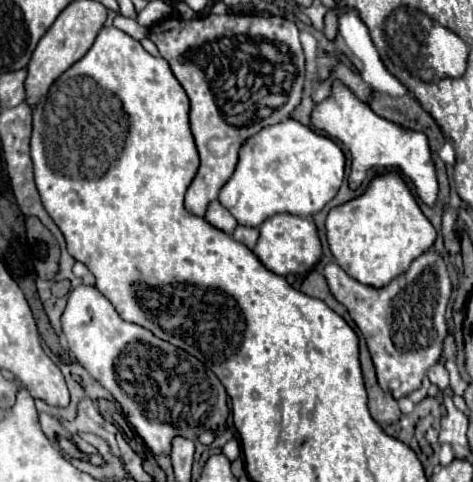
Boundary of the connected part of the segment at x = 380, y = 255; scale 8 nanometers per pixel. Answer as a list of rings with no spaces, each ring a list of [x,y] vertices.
[[[388,173],[376,177],[362,197],[330,209],[326,239],[336,263],[352,279],[380,289],[406,273],[410,263],[434,245],[436,229],[424,217],[400,175]]]

